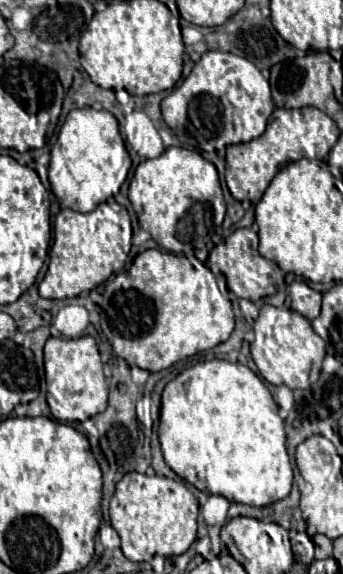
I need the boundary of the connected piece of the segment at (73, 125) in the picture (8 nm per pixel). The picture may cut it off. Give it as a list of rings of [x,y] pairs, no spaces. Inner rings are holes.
[[[91,107],[69,111],[63,127],[59,129],[57,143],[51,149],[49,165],[49,185],[61,207],[89,213],[95,205],[119,193],[129,169],[131,157],[119,133],[117,119],[109,111],[95,111]]]

